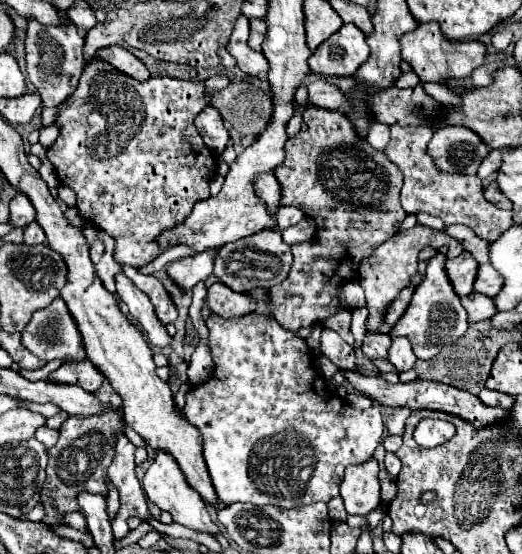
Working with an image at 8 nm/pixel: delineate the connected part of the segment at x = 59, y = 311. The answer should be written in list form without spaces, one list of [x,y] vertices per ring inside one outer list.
[[[57,298],[53,304],[49,304],[47,308],[41,308],[33,314],[31,322],[25,326],[25,330],[21,332],[21,342],[27,350],[31,350],[37,358],[49,362],[55,358],[61,360],[81,360],[85,358],[85,350],[81,348],[81,336],[77,332],[77,326],[65,306],[65,302],[61,298]]]

